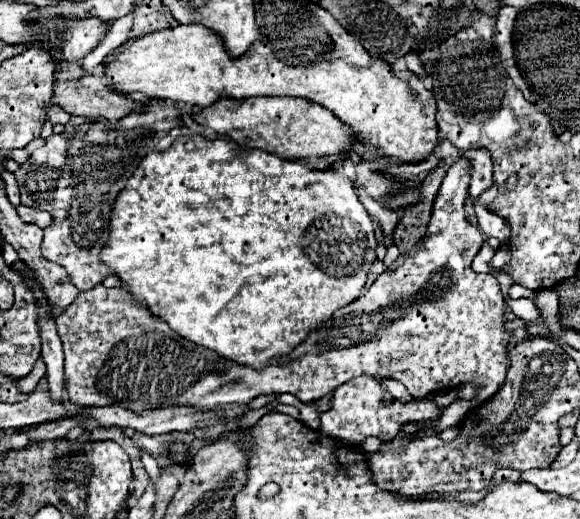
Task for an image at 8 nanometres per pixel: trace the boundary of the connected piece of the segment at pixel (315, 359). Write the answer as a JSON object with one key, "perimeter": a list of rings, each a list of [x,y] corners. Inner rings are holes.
{"perimeter":[[[460,157],[452,163],[452,167],[448,169],[444,181],[442,181],[442,187],[436,195],[436,201],[434,201],[434,209],[432,209],[432,219],[430,219],[430,225],[428,225],[428,231],[426,231],[426,237],[406,255],[400,255],[358,299],[354,299],[352,303],[348,303],[346,307],[338,309],[332,317],[332,321],[328,321],[324,327],[318,327],[316,331],[312,331],[312,337],[308,337],[304,343],[296,345],[294,351],[286,357],[280,357],[280,359],[274,359],[274,363],[270,363],[268,367],[264,367],[262,371],[254,371],[254,369],[248,369],[248,367],[242,367],[242,365],[236,365],[236,363],[230,363],[228,359],[216,355],[214,351],[208,351],[204,347],[196,347],[194,343],[182,339],[180,335],[176,335],[166,321],[162,321],[158,315],[152,315],[152,311],[142,305],[140,301],[136,301],[136,297],[122,289],[122,287],[104,287],[104,285],[96,285],[88,291],[80,291],[78,297],[62,311],[62,315],[58,315],[54,321],[56,321],[56,329],[58,329],[58,335],[62,339],[62,345],[64,345],[64,353],[70,353],[70,363],[66,363],[66,369],[64,369],[64,385],[66,385],[66,391],[68,391],[68,397],[74,405],[80,405],[80,407],[88,407],[88,405],[94,405],[94,407],[112,407],[112,405],[120,405],[120,407],[126,407],[130,411],[136,411],[140,413],[142,409],[158,409],[158,407],[164,407],[164,405],[186,405],[186,407],[198,407],[198,409],[214,409],[216,405],[222,405],[222,403],[248,403],[250,399],[258,397],[258,395],[270,395],[270,393],[292,393],[296,397],[300,397],[304,403],[310,403],[310,401],[316,401],[328,393],[332,393],[340,383],[346,383],[348,379],[360,375],[360,373],[368,373],[368,375],[376,375],[376,377],[390,377],[390,379],[398,379],[400,383],[404,383],[404,387],[410,391],[412,397],[416,399],[422,399],[422,397],[428,397],[430,393],[434,391],[440,391],[440,389],[454,389],[454,387],[460,387],[460,385],[474,385],[476,389],[476,395],[472,397],[472,405],[478,407],[480,403],[484,403],[486,399],[490,399],[498,387],[502,385],[504,381],[504,371],[508,369],[508,359],[506,359],[506,343],[508,343],[508,335],[504,331],[504,295],[500,291],[500,285],[496,281],[496,277],[488,277],[488,275],[480,275],[480,273],[474,273],[470,263],[472,259],[476,257],[476,253],[480,251],[484,239],[482,239],[482,233],[472,227],[468,221],[466,221],[466,213],[464,213],[464,203],[468,199],[468,187],[470,187],[470,171],[472,171],[472,163],[466,159],[466,157]]]}

